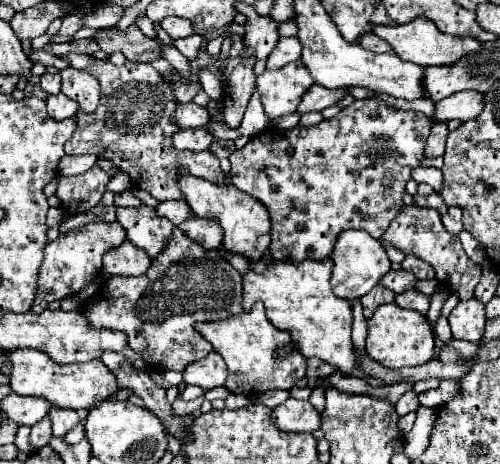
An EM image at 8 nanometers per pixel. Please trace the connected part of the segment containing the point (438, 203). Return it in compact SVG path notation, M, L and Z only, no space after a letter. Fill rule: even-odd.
M431 193L429 197L417 197L415 195L415 201L419 201L419 203L423 203L423 205L427 205L427 207L433 207L433 209L437 209L441 215L445 215L445 211L447 211L447 205L445 205L445 201L437 195L437 193ZM421 199L421 201L419 201Z

